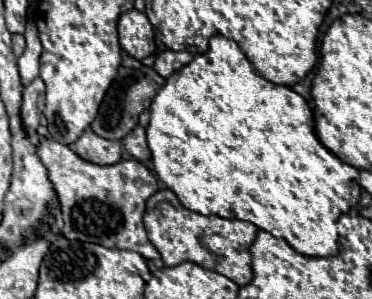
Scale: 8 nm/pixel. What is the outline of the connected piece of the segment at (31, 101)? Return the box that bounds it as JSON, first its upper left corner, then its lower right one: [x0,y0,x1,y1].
[21,79,45,135]

